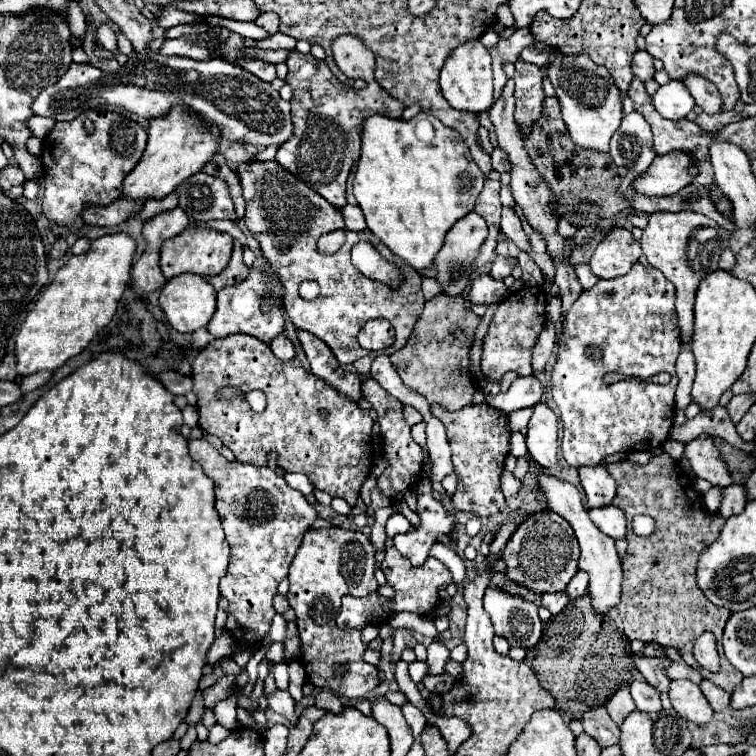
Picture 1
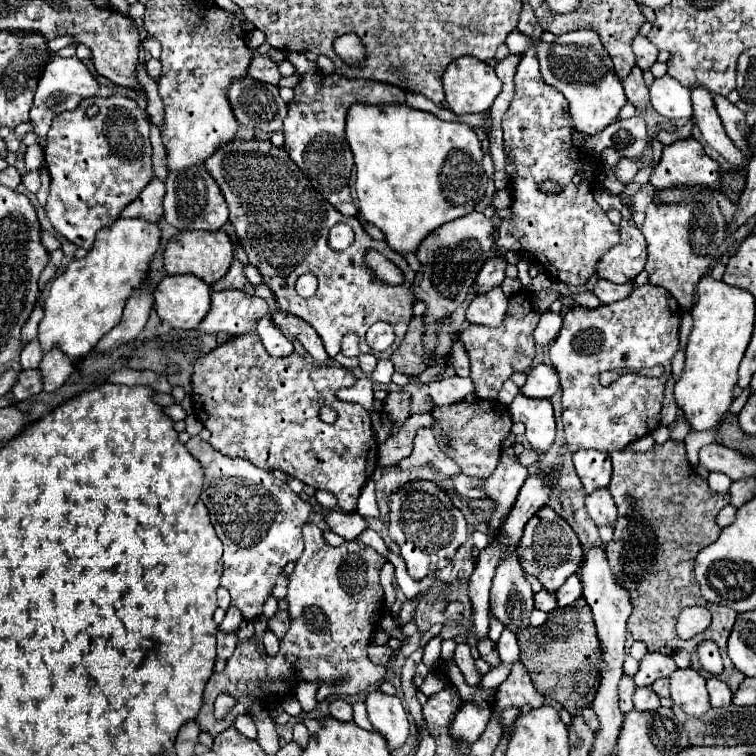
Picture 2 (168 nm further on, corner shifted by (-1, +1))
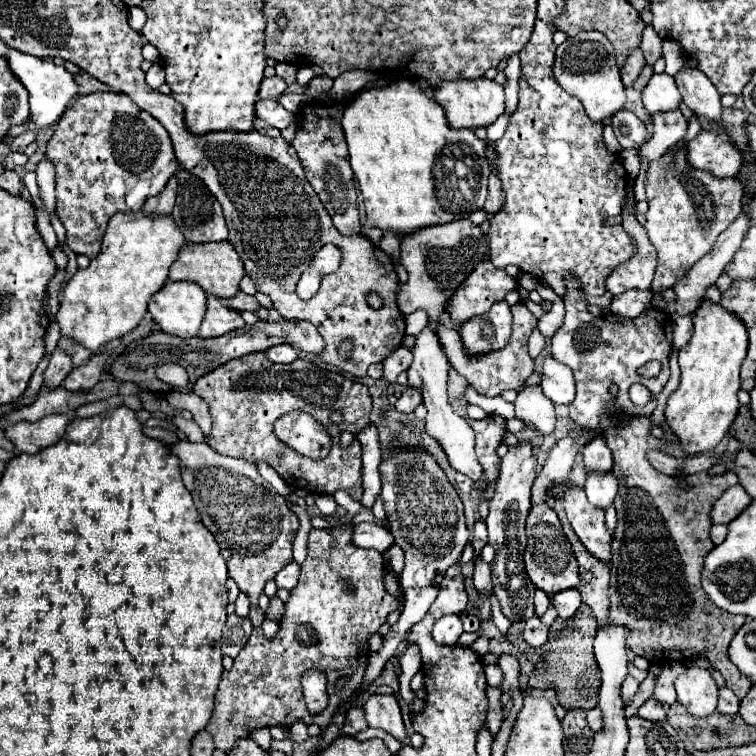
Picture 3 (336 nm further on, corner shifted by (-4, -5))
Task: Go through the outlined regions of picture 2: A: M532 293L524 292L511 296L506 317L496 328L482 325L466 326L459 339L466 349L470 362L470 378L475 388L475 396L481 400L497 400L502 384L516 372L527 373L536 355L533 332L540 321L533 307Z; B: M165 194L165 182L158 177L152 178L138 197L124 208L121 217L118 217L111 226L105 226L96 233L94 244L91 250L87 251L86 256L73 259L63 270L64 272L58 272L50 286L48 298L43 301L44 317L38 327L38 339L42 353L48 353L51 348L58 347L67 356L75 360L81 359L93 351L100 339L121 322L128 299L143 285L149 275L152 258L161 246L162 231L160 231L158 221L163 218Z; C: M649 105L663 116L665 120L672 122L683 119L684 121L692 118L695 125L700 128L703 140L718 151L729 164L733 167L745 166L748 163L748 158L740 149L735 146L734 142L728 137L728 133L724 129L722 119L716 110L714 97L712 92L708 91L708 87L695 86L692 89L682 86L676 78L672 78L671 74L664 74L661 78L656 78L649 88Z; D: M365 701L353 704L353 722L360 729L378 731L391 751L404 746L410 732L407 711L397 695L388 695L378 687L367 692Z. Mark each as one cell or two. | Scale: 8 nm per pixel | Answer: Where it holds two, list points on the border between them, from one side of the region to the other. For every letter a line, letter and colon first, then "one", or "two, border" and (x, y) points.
A: one
B: two, border (121, 217), (139, 216), (157, 223)
C: two, border (691, 89), (690, 103), (691, 117)
D: two, border (364, 701), (367, 719), (375, 730)

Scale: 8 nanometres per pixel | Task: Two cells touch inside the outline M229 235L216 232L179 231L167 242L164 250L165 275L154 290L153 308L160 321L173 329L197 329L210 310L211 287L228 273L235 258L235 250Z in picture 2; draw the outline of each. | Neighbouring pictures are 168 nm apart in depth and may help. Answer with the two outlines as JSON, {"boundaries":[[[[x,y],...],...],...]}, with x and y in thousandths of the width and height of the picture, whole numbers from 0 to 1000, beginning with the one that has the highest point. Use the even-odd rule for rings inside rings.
{"boundaries":[[[[294,303],[286,307],[237,306],[221,320],[216,333],[216,354],[221,364],[254,362],[280,380],[302,361],[307,343],[311,341],[310,325],[304,316]]],[[[254,362],[218,364],[204,384],[202,407],[229,435],[261,435],[278,410],[279,385]]]]}

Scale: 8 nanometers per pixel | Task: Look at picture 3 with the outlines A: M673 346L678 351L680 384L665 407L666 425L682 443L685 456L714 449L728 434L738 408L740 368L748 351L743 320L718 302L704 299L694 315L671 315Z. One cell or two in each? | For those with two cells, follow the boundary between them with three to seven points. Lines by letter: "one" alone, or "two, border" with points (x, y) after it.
A: two, border (693, 315), (692, 334), (686, 344), (678, 351)

